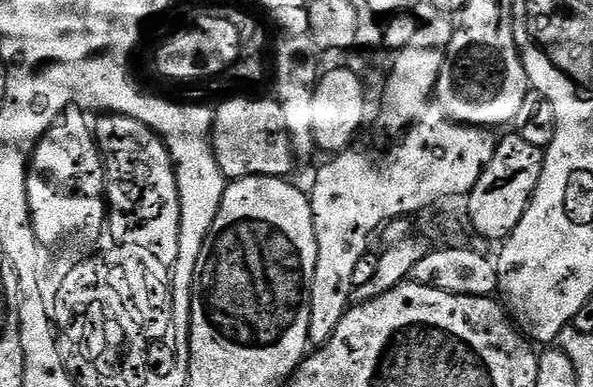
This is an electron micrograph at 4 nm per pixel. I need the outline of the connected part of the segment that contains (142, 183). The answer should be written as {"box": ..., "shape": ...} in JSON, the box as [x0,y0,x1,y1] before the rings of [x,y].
{"box":[93,113,181,268],"shape":[[[103,113],[95,120],[93,133],[104,164],[106,228],[110,240],[137,245],[167,268],[178,258],[177,230],[181,204],[176,169],[156,132],[137,119],[120,113]]]}

